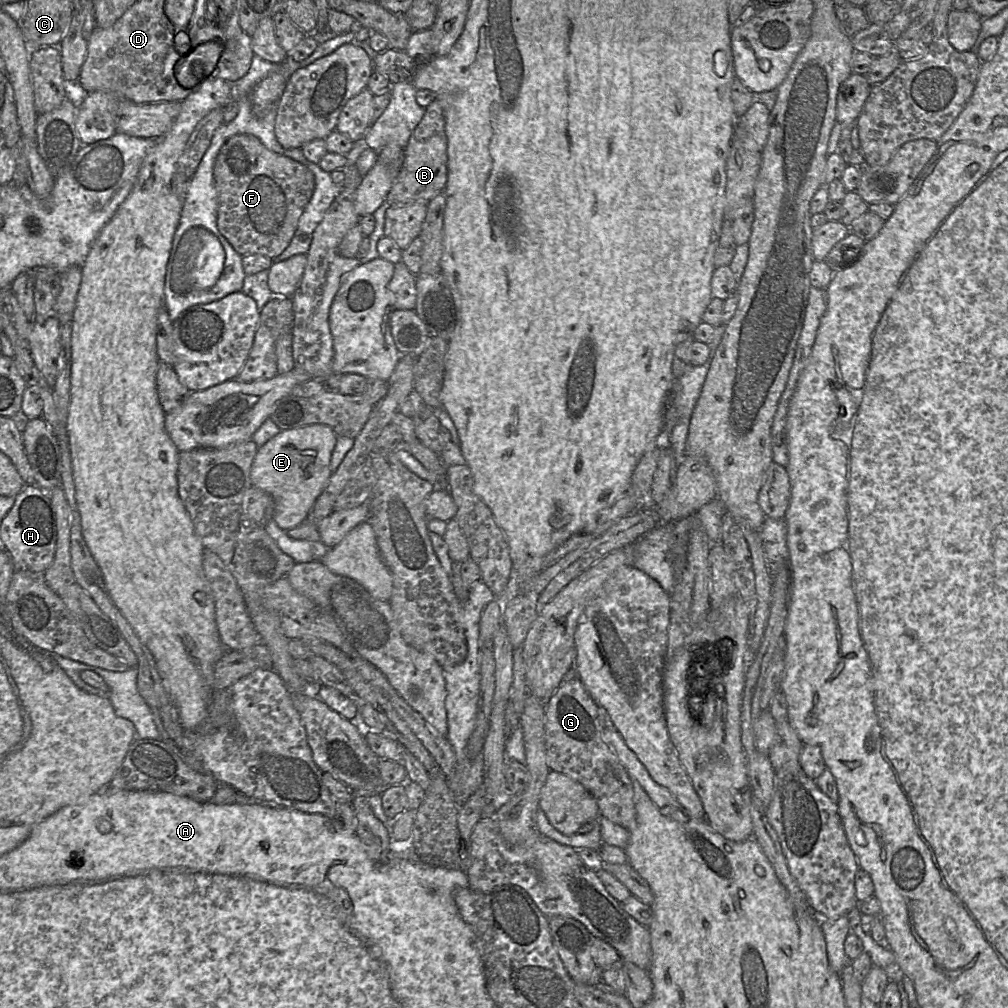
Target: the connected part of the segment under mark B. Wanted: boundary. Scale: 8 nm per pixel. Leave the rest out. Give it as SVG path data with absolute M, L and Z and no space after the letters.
M435 100L425 108L422 120L410 136L404 150L403 167L386 197L389 206L407 205L415 202L428 203L443 193L448 178L447 161L445 118L439 101Z

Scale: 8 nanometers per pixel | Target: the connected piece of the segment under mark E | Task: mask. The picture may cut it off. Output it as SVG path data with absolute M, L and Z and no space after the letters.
M311 424L282 430L258 448L252 463L252 487L260 489L274 500L273 520L284 531L303 523L330 478L330 461L337 435L325 424Z

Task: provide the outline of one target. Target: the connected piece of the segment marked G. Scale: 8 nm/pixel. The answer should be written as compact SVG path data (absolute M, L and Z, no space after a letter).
M578 678L564 681L546 704L545 746L550 770L582 784L595 798L602 817L632 831L636 826L634 789L627 770L603 741L605 727L614 727Z

